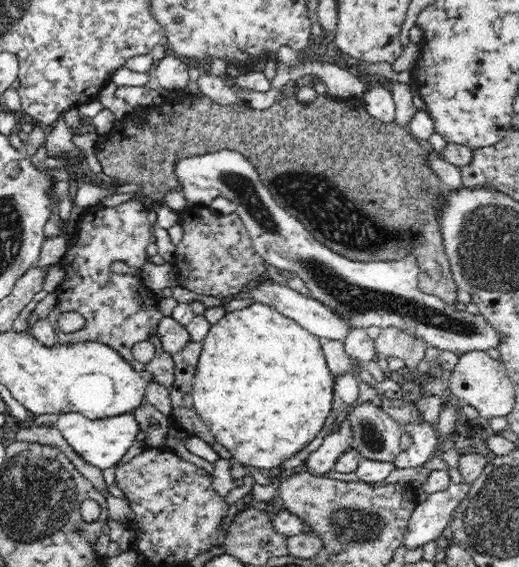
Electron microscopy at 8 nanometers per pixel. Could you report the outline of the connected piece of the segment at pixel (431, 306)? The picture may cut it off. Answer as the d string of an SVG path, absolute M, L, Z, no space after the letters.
M221 150L205 155L183 157L175 161L175 174L181 182L181 192L187 203L192 205L207 205L209 207L213 198L223 196L236 205L236 212L246 225L247 231L253 240L256 252L263 258L263 261L274 265L280 271L291 271L297 273L297 277L310 291L310 296L323 305L326 305L333 313L336 313L343 322L347 322L351 328L378 327L397 328L427 342L427 346L436 347L443 351L453 352L461 357L471 351L483 351L488 349L498 350L502 343L502 336L493 328L483 314L473 314L459 311L454 304L447 304L437 296L423 293L419 290L418 274L420 266L414 257L407 255L403 259L391 260L389 263L355 263L349 261L331 249L327 249L309 233L293 215L287 213L283 207L273 201L273 195L269 193L254 165L237 151Z

